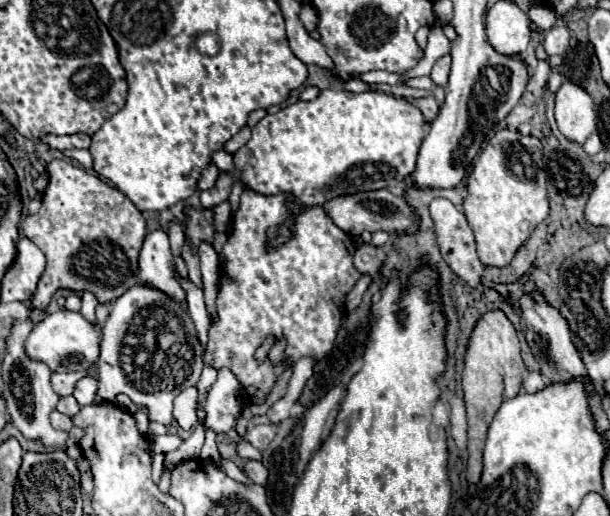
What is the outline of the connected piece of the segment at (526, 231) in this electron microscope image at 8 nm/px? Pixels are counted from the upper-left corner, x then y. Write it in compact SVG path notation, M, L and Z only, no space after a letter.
M509 128L499 130L473 160L467 190L469 196L465 198L463 208L475 234L481 262L497 268L509 266L533 230L549 216L547 174L543 166L541 142Z

